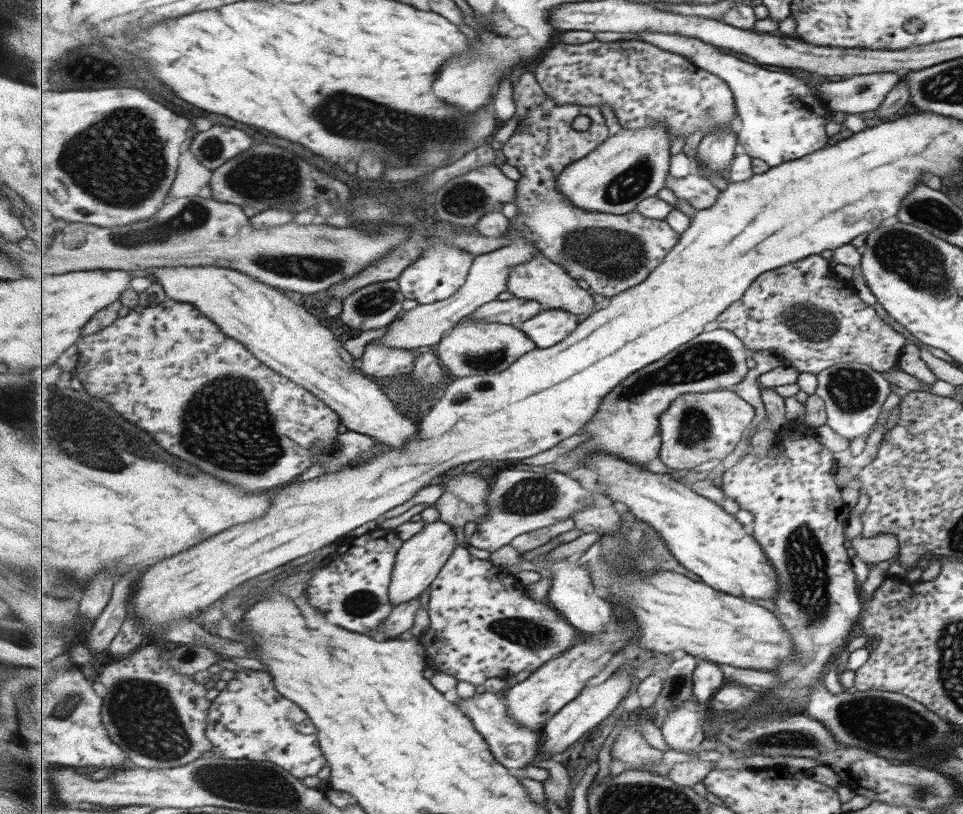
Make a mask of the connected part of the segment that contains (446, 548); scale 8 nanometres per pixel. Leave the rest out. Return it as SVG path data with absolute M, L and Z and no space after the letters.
M440 518L437 521L427 523L419 534L404 541L404 545L398 552L398 562L396 562L390 586L393 606L401 606L401 603L419 597L419 594L423 594L427 588L430 588L458 546L458 532L452 524L443 522Z

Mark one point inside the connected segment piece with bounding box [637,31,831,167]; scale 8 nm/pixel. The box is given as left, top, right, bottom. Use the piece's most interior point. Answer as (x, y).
(780, 119)

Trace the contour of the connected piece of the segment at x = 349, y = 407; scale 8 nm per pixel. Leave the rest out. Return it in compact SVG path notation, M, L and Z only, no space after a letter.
M168 266L147 271L156 277L166 298L194 304L217 323L226 336L245 345L268 368L303 385L339 413L347 430L372 436L380 446L390 448L404 448L418 436L419 426L415 420L405 416L377 382L355 368L357 361L343 348L343 340L325 328L303 305L295 304L279 287L220 266Z

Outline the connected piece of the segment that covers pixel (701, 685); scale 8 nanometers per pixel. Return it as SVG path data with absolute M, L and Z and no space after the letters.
M699 660L698 667L694 674L694 698L703 706L708 707L711 696L713 696L726 681L725 674L723 674L723 670L719 668L717 662Z

